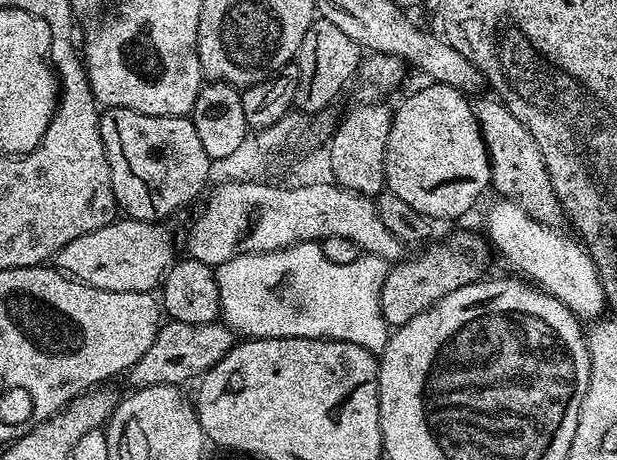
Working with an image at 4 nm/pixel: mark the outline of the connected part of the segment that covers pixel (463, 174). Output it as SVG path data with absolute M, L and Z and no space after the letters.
M428 82L426 86L413 92L399 108L394 108L387 147L384 149L385 187L401 197L401 201L413 205L417 213L428 215L433 221L455 219L465 214L482 197L483 190L488 190L491 162L487 160L487 146L483 143L468 96L444 83Z

